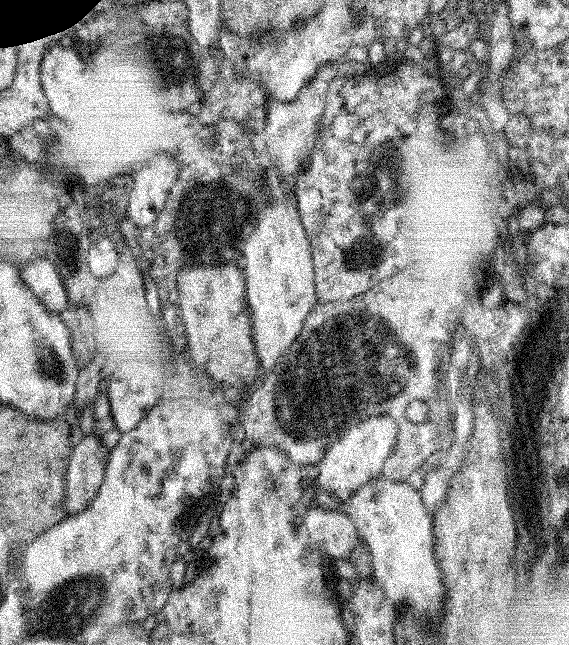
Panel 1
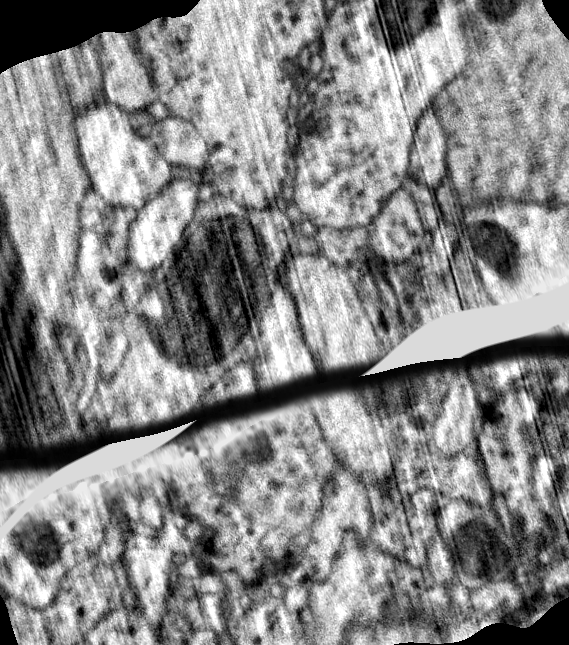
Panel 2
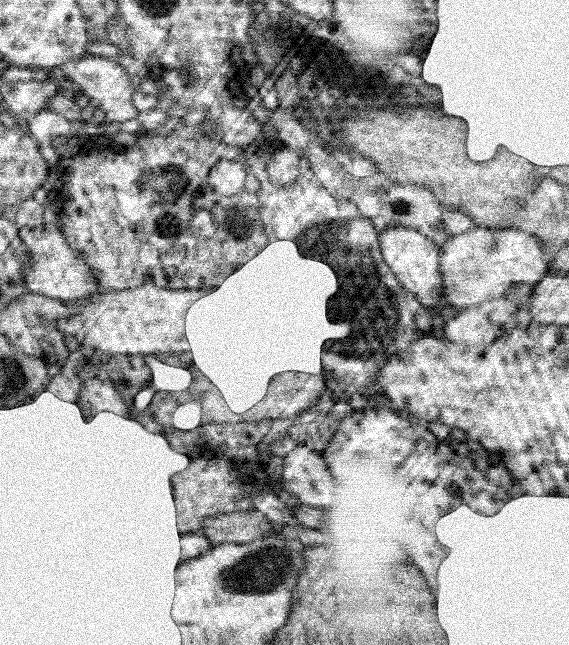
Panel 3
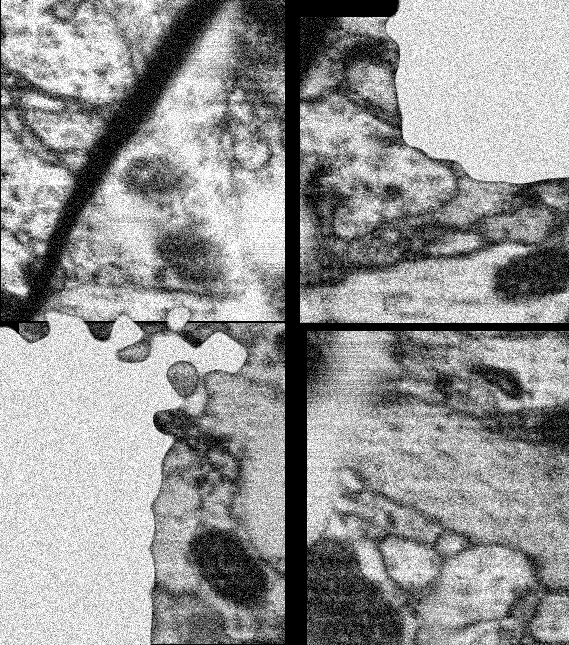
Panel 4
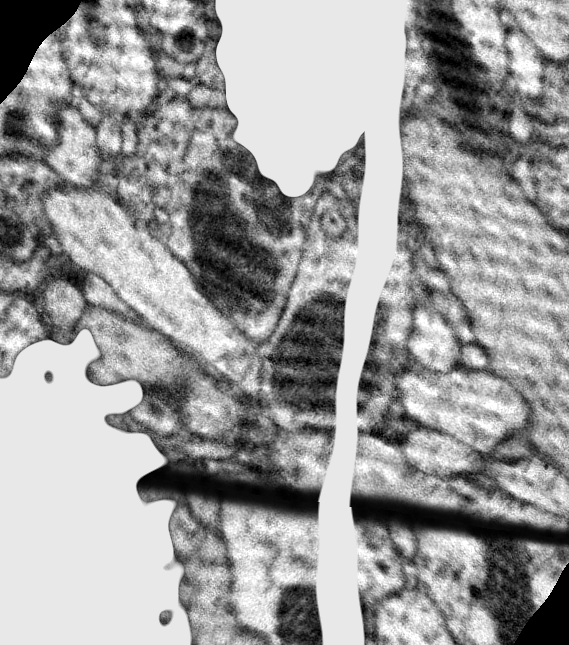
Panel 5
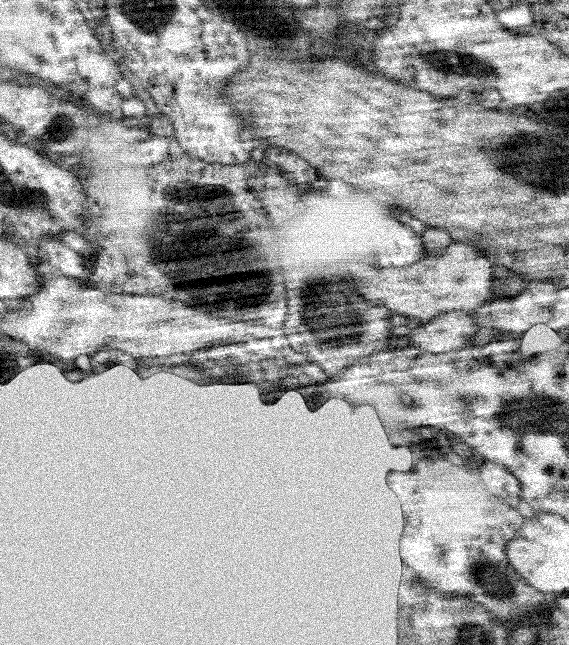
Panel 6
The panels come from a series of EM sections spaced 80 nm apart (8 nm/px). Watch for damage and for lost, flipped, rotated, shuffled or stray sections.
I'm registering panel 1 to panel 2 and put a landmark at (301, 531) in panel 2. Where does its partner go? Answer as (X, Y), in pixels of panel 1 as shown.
(333, 102)

